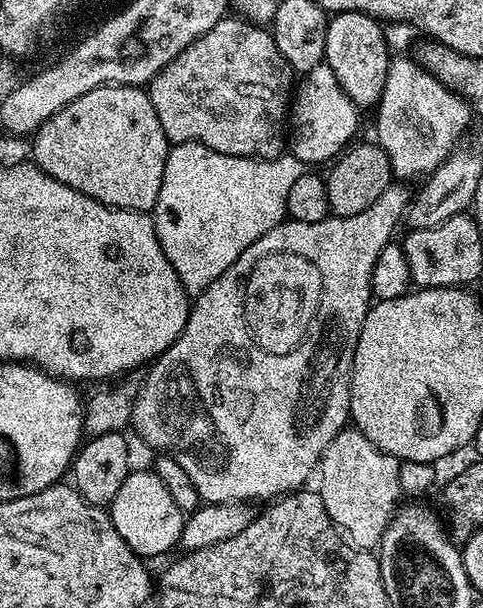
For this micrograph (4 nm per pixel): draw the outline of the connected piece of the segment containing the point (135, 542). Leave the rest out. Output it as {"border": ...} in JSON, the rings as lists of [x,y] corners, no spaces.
{"border":[[[134,469],[123,480],[123,488],[115,492],[115,500],[110,502],[107,513],[115,524],[115,532],[123,536],[123,540],[143,560],[157,558],[168,552],[172,546],[176,547],[181,540],[181,533],[185,527],[186,511],[175,504],[171,492],[167,492],[163,480],[152,470]]]}

